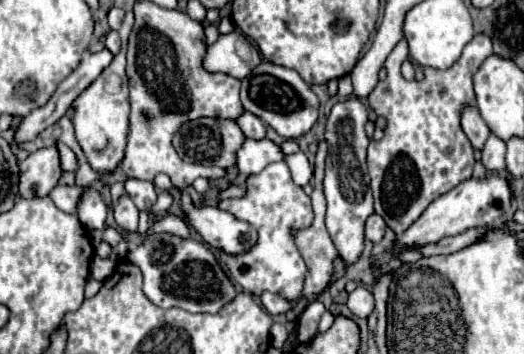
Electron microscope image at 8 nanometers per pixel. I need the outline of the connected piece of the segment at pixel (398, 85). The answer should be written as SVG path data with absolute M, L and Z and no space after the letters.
M476 35L450 69L440 71L426 67L422 81L406 81L400 75L402 59L409 58L406 39L400 39L388 55L384 63L388 77L386 81L378 81L368 95L370 109L388 119L384 137L380 141L370 141L368 145L368 173L372 177L370 189L374 193L374 209L396 235L402 235L422 215L428 203L472 177L476 159L474 149L460 127L460 113L464 107L476 103L472 77L490 55L490 37Z

